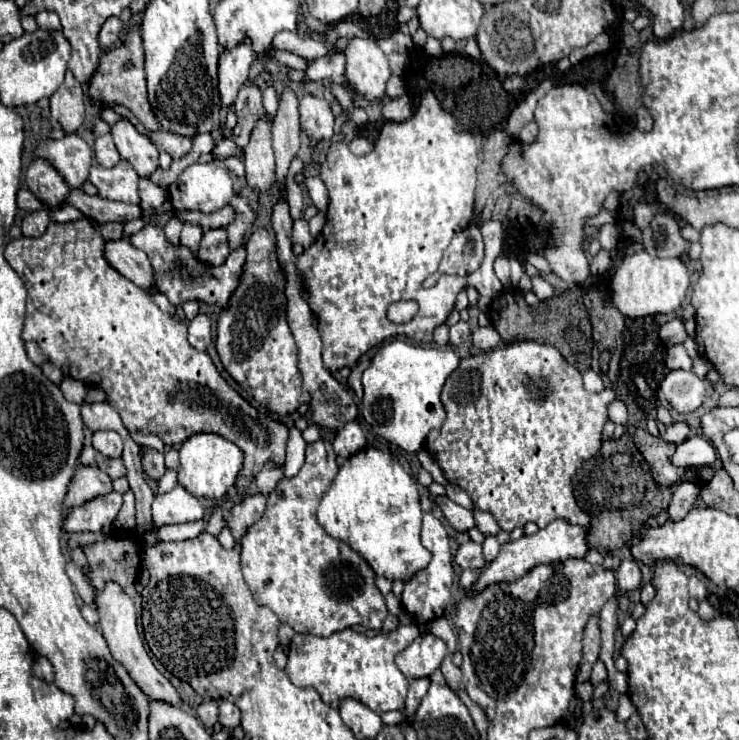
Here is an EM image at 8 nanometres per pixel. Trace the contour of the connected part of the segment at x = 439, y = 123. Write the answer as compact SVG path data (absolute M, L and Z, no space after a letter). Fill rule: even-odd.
M427 91L419 103L419 107L415 109L413 117L405 119L405 121L387 121L381 129L381 135L375 143L375 149L369 153L369 155L363 155L363 157L355 157L349 147L343 143L343 141L335 141L327 153L327 161L321 165L321 179L325 183L325 187L329 189L329 207L327 207L327 223L323 227L323 231L319 233L319 237L315 239L315 243L311 247L307 247L299 257L297 257L297 271L303 279L303 285L309 293L309 307L313 311L313 315L317 317L317 323L319 323L319 333L321 333L321 339L323 339L323 361L325 361L325 367L329 371L337 371L337 369L343 369L343 367L351 367L355 365L355 361L367 353L371 347L383 343L385 339L391 339L391 337L397 337L397 335L405 335L413 341L419 341L419 343L431 343L433 341L433 329L437 325L443 325L447 315L453 311L455 307L455 299L457 299L457 293L463 291L467 287L467 281L465 277L459 277L459 275L441 275L439 281L435 283L435 287L431 289L423 289L421 283L423 279L427 279L429 275L433 275L439 267L439 261L443 257L443 251L449 247L451 239L461 233L469 221L473 219L473 201L475 201L475 175L477 175L477 165L479 165L479 149L477 149L477 143L473 139L471 133L467 131L457 131L455 129L455 119L451 113L443 111L441 103L437 101L437 97ZM395 301L417 301L419 303L419 311L417 315L409 321L409 323L391 323L387 319L387 307Z

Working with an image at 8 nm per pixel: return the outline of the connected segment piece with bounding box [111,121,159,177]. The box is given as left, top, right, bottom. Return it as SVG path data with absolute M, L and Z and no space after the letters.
M117 121L111 127L111 135L115 139L119 155L133 165L139 177L149 177L159 167L157 147L147 137L143 137L129 121Z

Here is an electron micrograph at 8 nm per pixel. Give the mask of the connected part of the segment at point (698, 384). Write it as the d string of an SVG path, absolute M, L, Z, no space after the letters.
M669 371L661 383L661 393L673 409L689 413L701 407L707 387L705 381L691 371Z

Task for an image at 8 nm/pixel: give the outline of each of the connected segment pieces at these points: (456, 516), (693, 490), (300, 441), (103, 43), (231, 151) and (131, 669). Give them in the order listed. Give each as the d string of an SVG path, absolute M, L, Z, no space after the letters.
M447 495L443 497L435 497L435 503L441 507L445 519L449 521L449 525L457 531L467 531L471 527L475 527L475 519L473 519L473 511L465 509L457 503L453 503Z
M689 481L681 483L681 485L675 489L675 493L673 493L673 499L671 499L671 505L669 505L669 517L671 517L673 521L683 519L683 517L693 509L697 497L699 497L697 485L693 485L693 483L689 483Z
M297 427L289 429L289 441L287 441L287 459L285 459L285 475L293 477L305 463L305 439Z
M109 17L99 31L99 47L105 51L107 47L115 45L119 41L121 29L123 29L123 23L117 17Z
M221 139L213 147L213 159L219 159L219 161L223 161L223 159L227 159L231 155L241 157L241 153L243 151L239 151L239 147L235 147L235 143L231 143L231 139Z
M107 581L105 587L101 591L95 591L95 605L97 605L97 613L99 613L99 623L101 623L101 631L103 637L111 649L111 655L115 657L115 661L119 661L127 673L131 675L131 679L139 685L139 689L149 695L149 699L167 699L167 703L175 703L179 705L179 693L175 691L175 687L155 669L155 665L151 663L151 657L147 655L143 641L139 637L137 631L137 615L135 615L135 605L133 605L133 597L125 593L125 589L115 583L115 581Z

